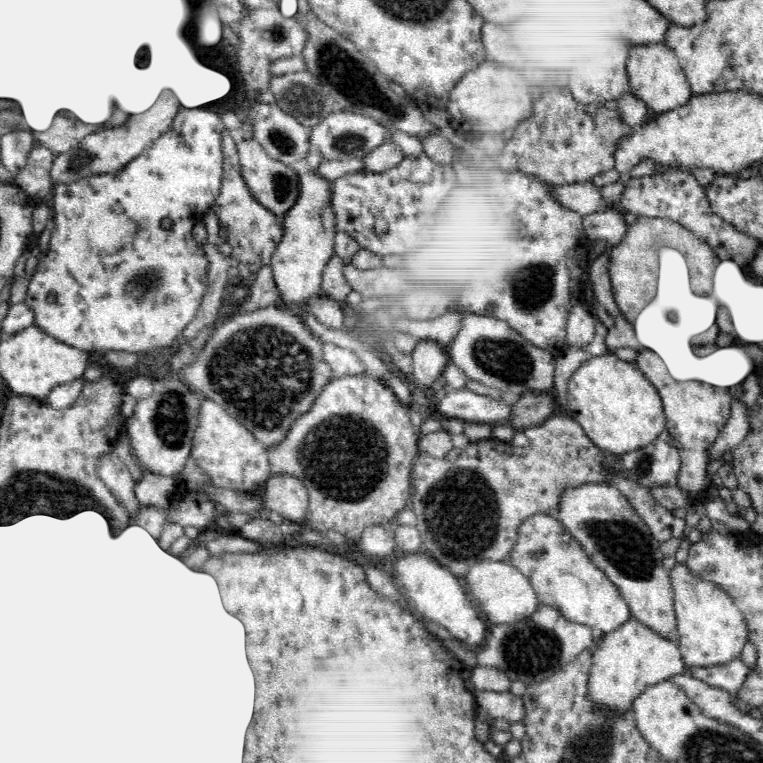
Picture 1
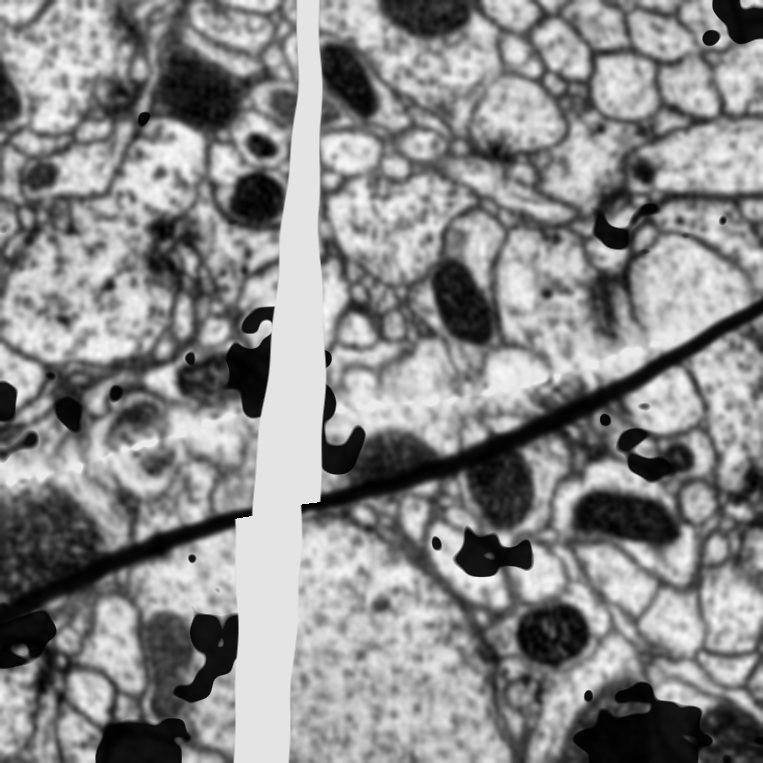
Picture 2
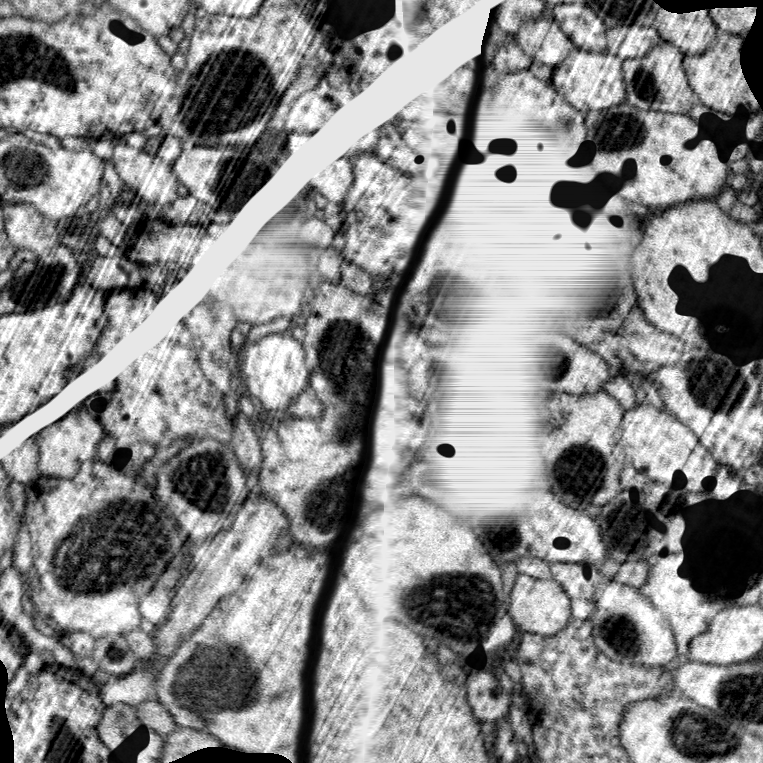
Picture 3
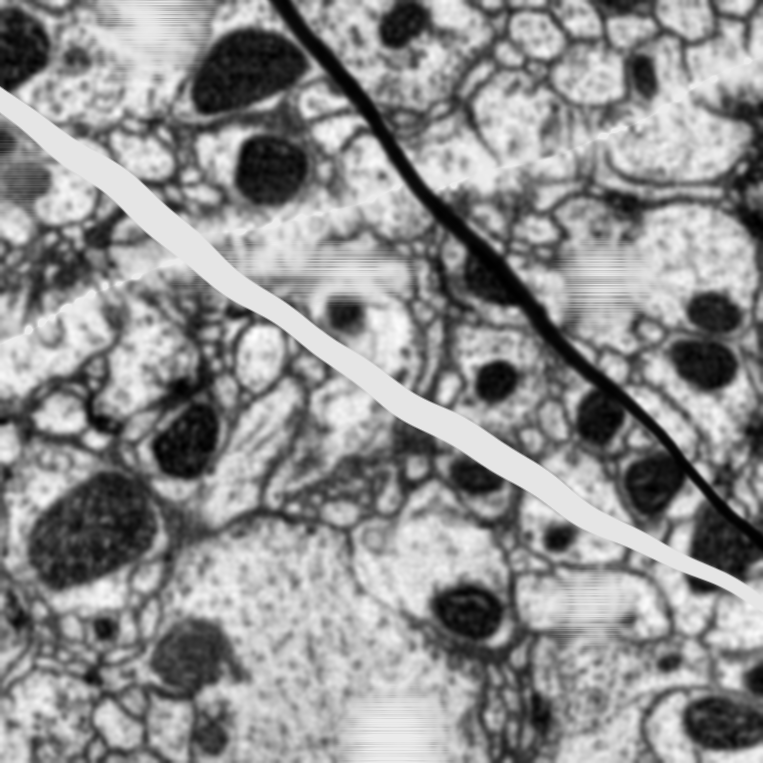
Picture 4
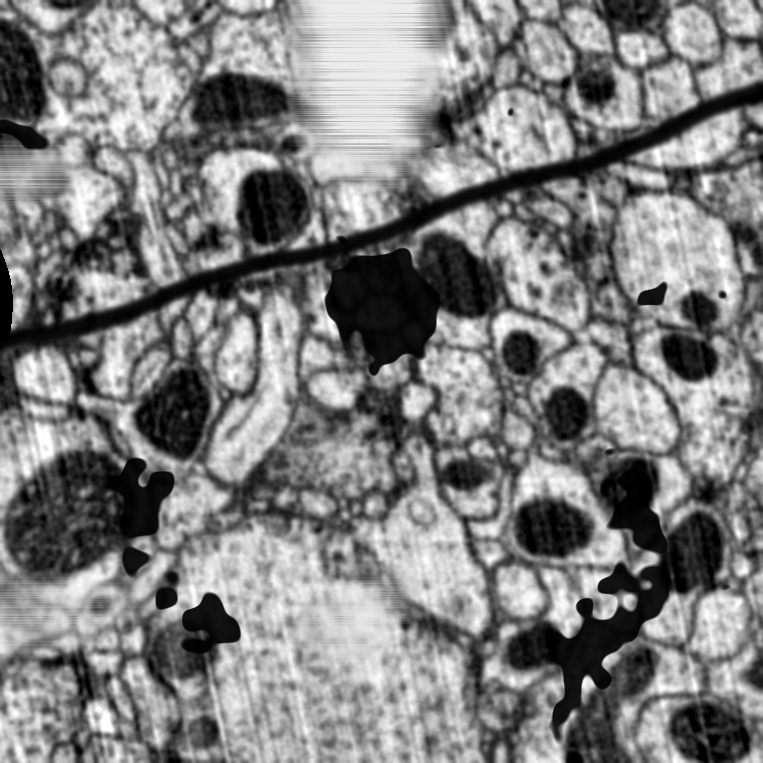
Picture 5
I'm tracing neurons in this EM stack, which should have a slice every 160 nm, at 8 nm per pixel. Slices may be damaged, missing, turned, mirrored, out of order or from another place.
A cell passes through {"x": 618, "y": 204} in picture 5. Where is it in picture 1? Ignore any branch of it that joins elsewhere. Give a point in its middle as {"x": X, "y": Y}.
{"x": 564, "y": 143}

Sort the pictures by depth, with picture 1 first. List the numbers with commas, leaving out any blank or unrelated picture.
1, 2, 5, 4, 3

